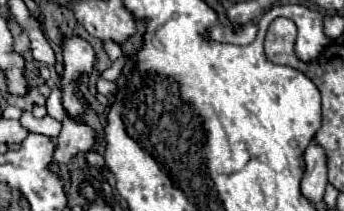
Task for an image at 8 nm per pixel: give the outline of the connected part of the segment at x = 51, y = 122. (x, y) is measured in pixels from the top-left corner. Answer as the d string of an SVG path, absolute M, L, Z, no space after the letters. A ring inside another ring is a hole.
M23 111L23 117L21 117L21 125L31 131L31 133L41 133L41 135L47 135L47 137L57 137L59 135L59 129L61 129L61 123L53 117L43 117L43 119L35 119L31 115L31 111Z

